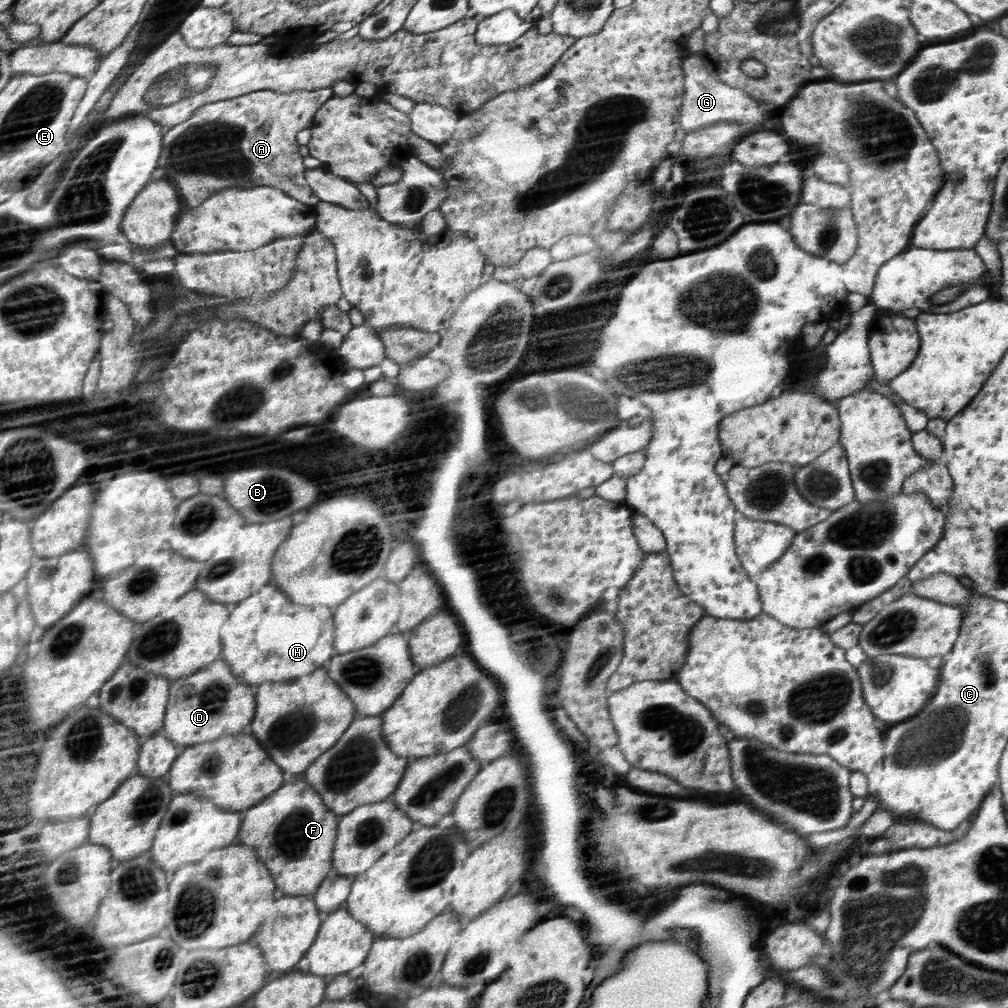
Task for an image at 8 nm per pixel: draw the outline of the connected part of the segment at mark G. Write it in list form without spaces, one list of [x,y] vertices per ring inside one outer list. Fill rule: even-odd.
[[[691,53],[686,56],[684,62],[685,74],[685,102],[686,108],[681,110],[681,121],[679,125],[684,132],[694,132],[708,125],[716,125],[718,121],[736,122],[736,124],[760,124],[768,120],[768,114],[760,114],[758,102],[746,91],[738,87],[730,86],[718,80],[716,76],[710,76],[704,60],[701,56]]]

